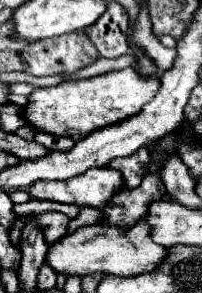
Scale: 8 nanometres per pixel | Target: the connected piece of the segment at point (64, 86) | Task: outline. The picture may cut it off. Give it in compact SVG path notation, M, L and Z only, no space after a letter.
M133 67L121 71L109 71L105 75L97 75L91 79L75 79L63 81L55 87L37 89L29 97L29 105L25 107L25 119L37 131L61 135L61 137L85 137L91 131L101 127L119 123L127 117L133 117L141 111L145 103L149 103L159 91L159 77L139 77Z

